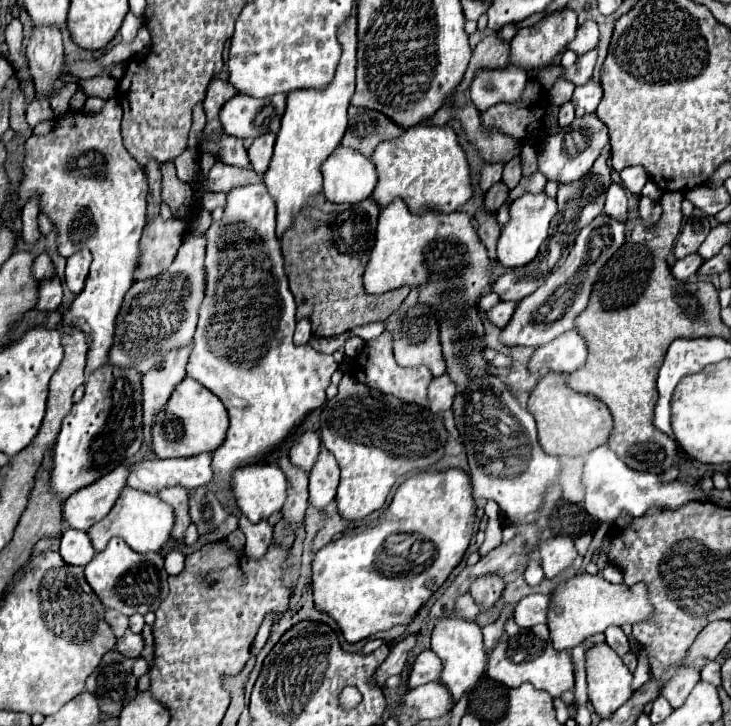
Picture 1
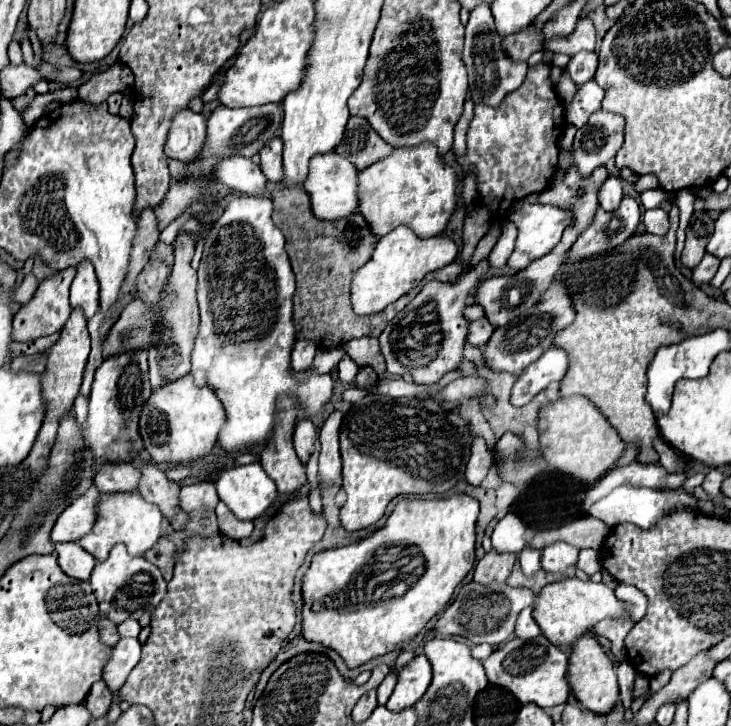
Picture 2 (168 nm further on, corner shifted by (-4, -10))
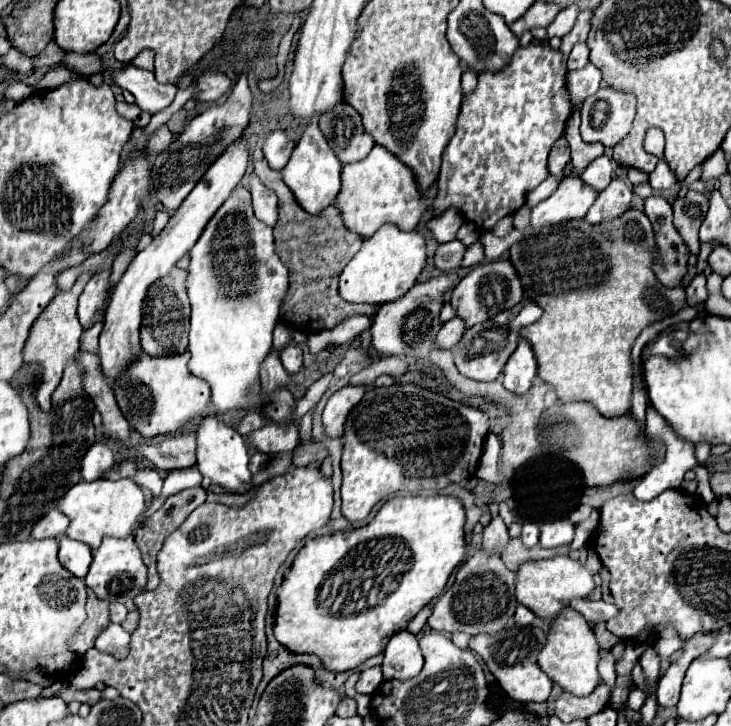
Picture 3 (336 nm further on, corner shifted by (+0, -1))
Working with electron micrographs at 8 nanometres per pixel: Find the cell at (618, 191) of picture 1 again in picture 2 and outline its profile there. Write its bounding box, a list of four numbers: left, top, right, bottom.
[598,174,622,210]

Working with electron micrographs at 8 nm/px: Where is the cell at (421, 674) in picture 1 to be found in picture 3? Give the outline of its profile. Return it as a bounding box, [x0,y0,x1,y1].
[384,631,424,681]

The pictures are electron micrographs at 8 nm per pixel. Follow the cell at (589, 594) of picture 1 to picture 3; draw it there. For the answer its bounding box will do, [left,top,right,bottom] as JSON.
[516,549,602,621]

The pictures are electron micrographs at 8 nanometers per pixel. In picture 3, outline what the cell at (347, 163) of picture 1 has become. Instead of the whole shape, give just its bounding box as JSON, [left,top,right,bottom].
[282,115,342,215]

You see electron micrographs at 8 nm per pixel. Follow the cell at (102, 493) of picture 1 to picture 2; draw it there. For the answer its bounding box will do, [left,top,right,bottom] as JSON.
[52,486,100,542]

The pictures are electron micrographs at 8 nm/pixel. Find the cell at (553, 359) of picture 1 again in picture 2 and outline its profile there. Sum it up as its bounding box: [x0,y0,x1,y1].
[512,346,568,406]

